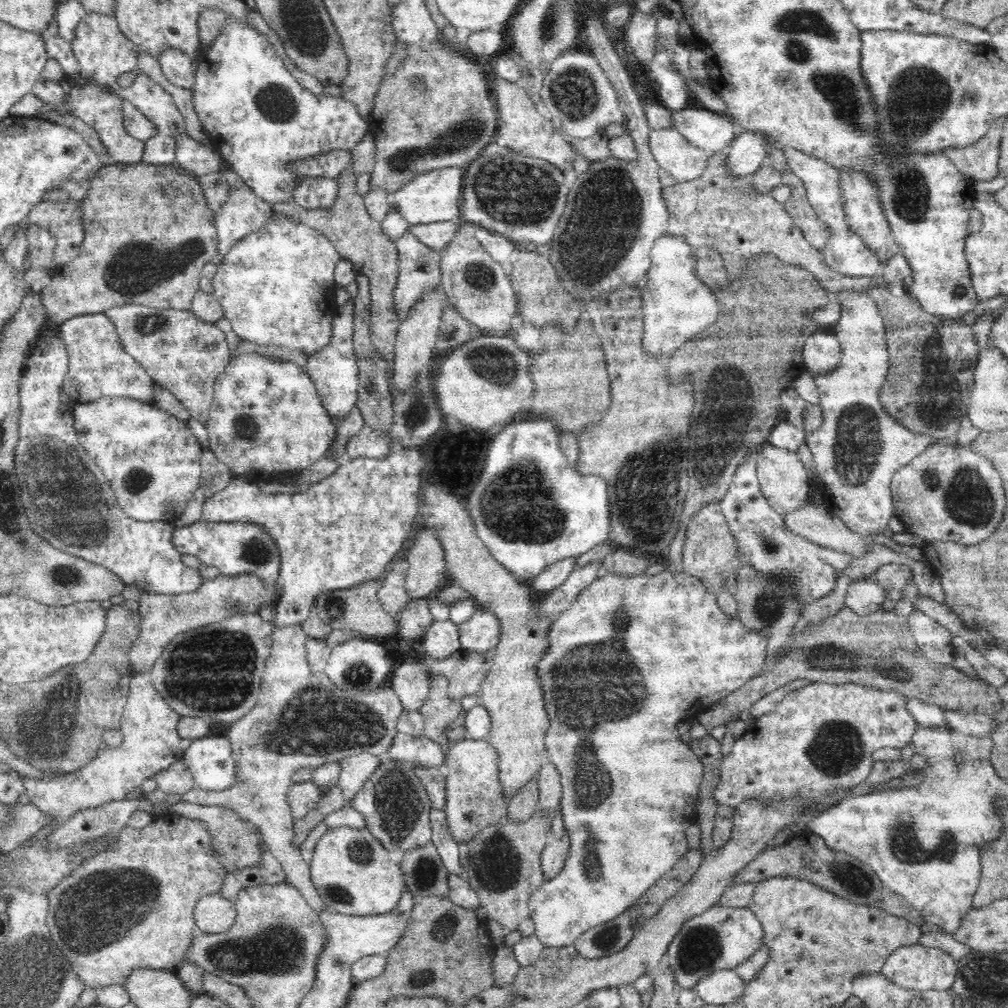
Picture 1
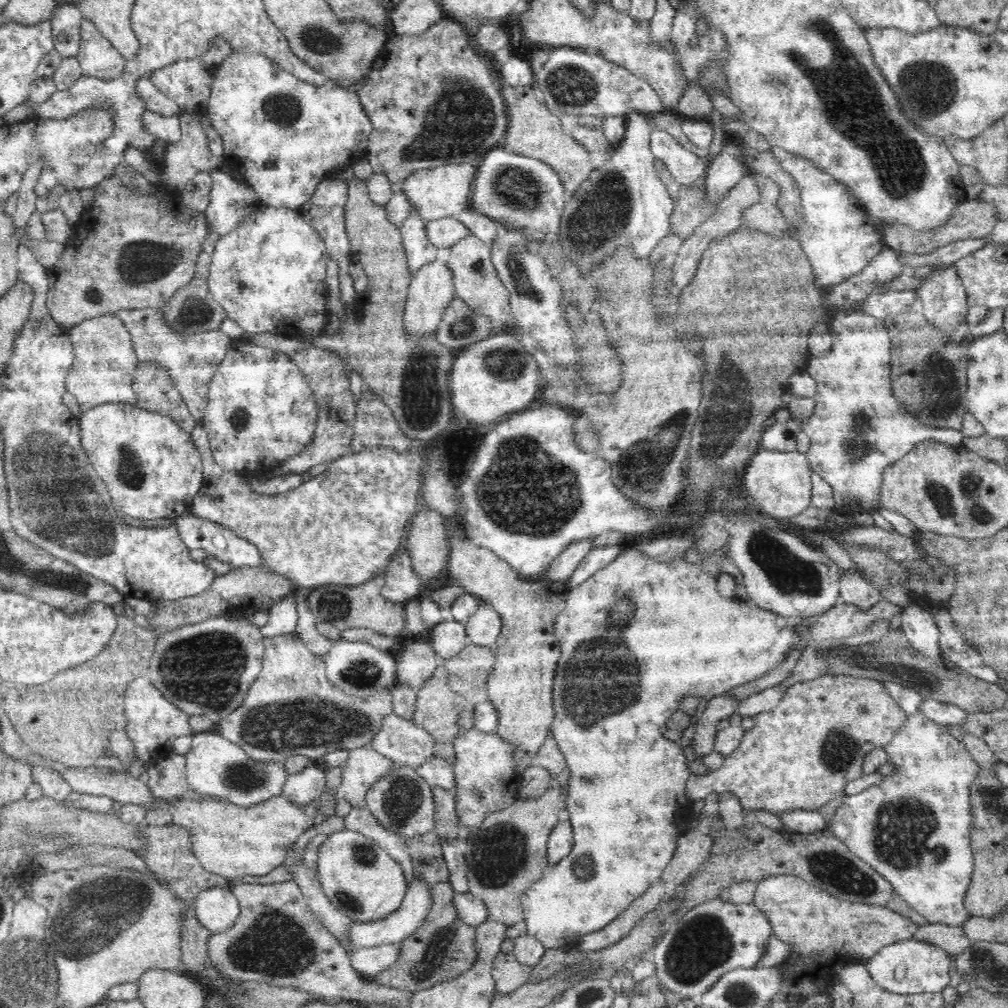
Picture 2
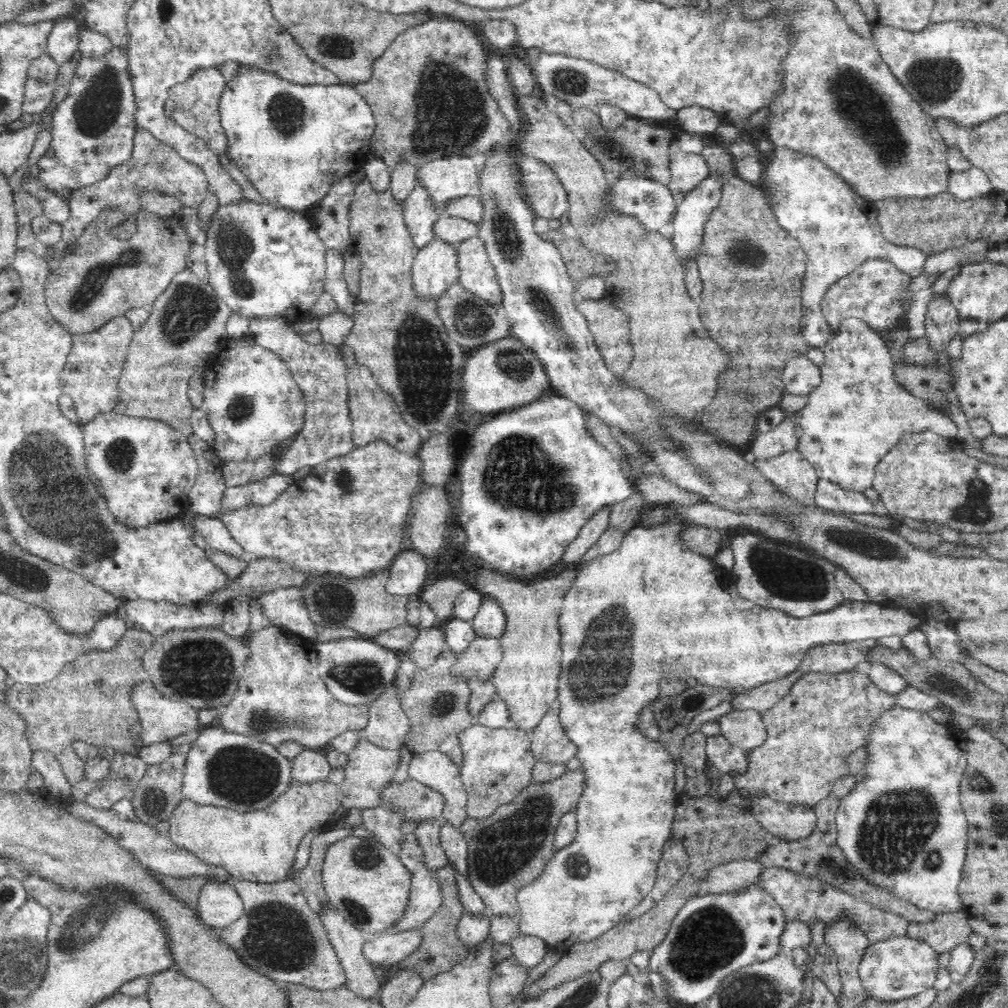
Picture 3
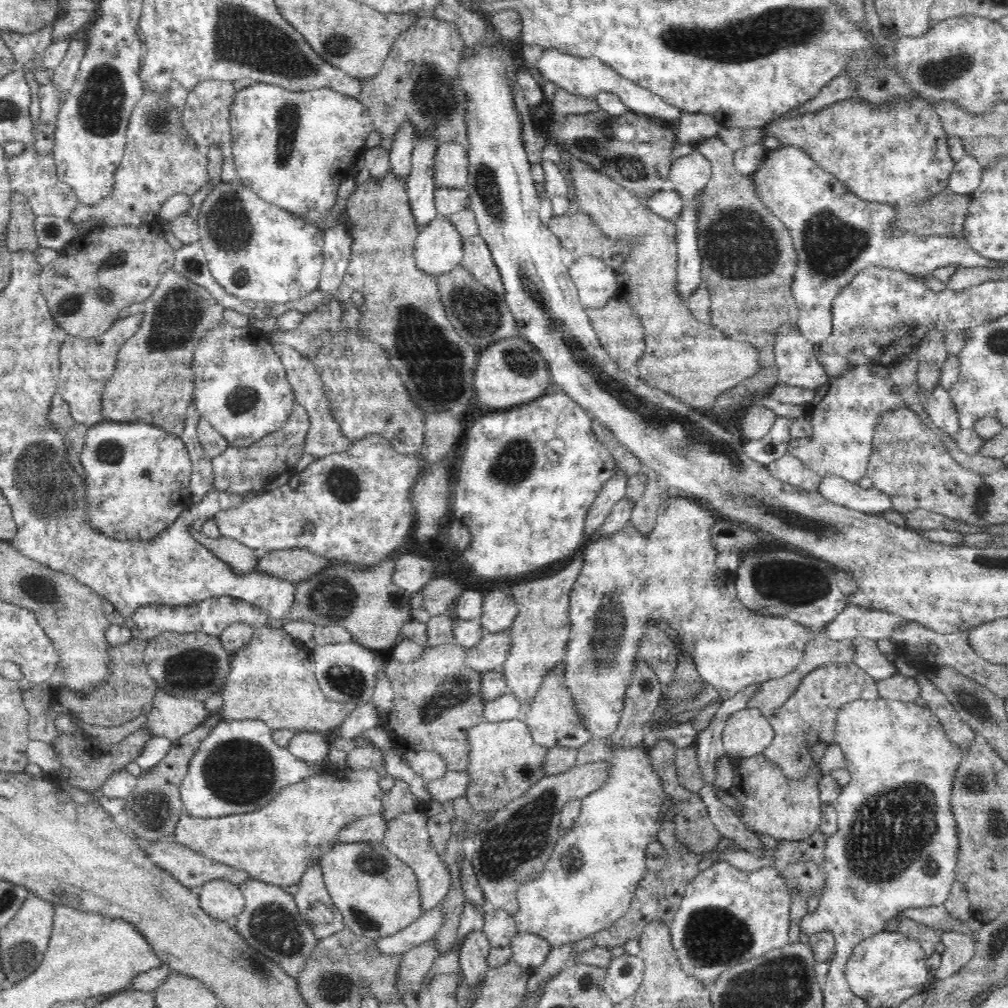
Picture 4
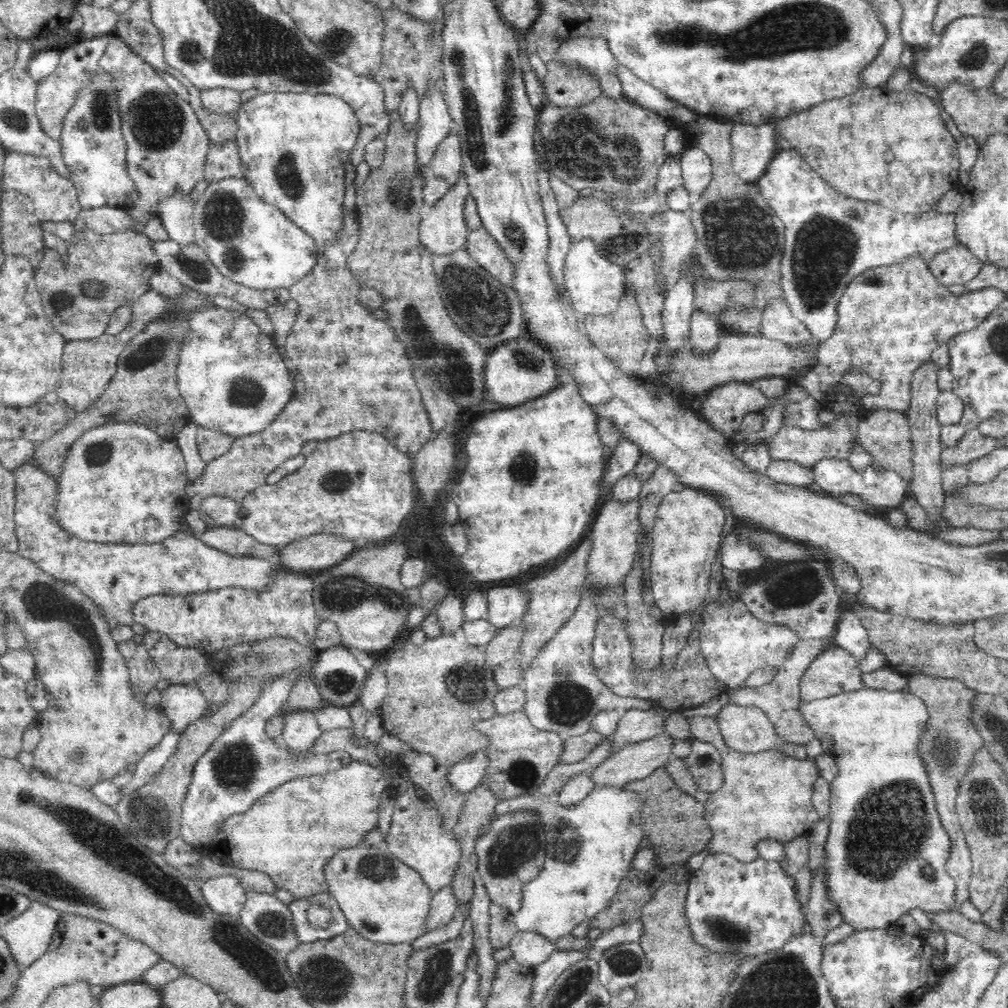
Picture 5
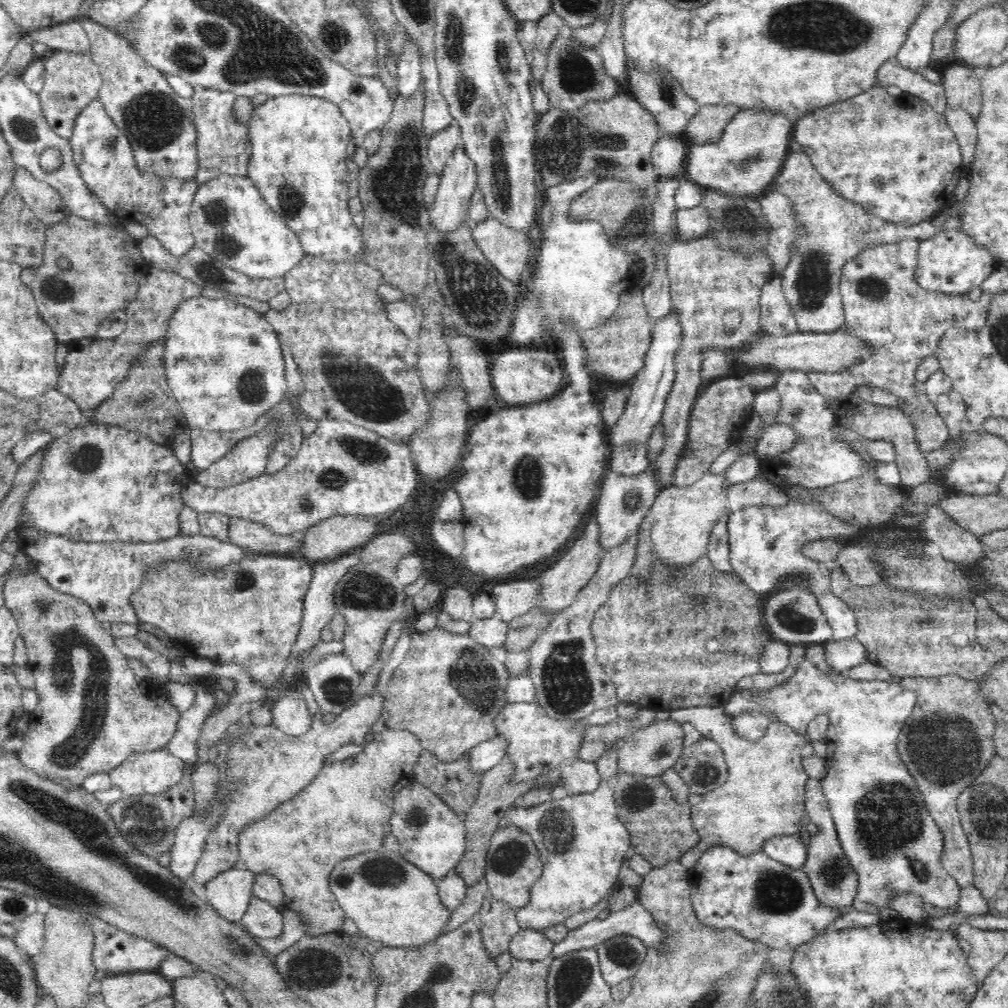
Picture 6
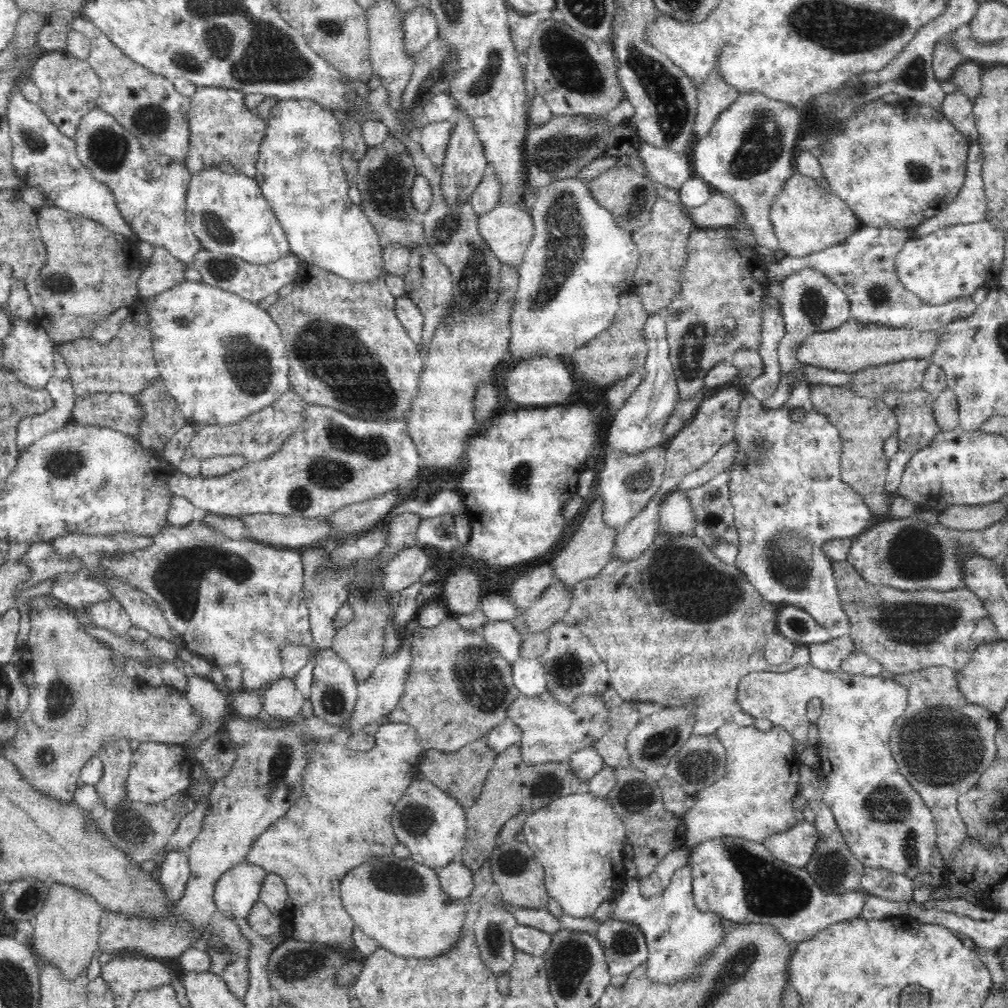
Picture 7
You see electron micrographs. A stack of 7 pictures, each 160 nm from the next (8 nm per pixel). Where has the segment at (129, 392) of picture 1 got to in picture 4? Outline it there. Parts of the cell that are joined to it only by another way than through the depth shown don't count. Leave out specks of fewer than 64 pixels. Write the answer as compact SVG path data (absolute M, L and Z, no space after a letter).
M141 313L122 318L122 320L117 319L104 334L86 338L86 340L70 335L66 338L60 352L57 392L62 394L69 404L75 423L92 427L102 421L102 394L104 394L106 382L112 378L116 369L120 347L132 337L132 334L136 335L143 318L144 314Z

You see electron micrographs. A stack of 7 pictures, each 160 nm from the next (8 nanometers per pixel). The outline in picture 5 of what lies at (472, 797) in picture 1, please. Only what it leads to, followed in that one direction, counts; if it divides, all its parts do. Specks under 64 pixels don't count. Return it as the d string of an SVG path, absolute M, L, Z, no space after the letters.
M516 710L510 714L498 714L489 719L475 722L475 729L489 737L489 746L485 748L488 755L488 770L482 778L482 785L486 785L494 797L500 801L522 796L537 796L539 787L544 783L548 774L559 764L559 756L564 748L564 740L555 732L538 730L523 710Z

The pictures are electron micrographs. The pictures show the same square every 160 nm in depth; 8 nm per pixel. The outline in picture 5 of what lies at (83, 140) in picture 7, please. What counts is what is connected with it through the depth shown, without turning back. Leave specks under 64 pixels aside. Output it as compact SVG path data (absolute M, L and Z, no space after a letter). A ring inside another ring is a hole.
M98 68L84 90L65 114L61 132L63 161L69 170L70 182L77 188L84 210L100 207L129 209L137 199L137 190L125 169L127 144L122 132L118 107L118 90L114 77ZM189 194L168 196L158 204L158 218L168 233L169 239L180 245L195 243L193 212L195 202Z

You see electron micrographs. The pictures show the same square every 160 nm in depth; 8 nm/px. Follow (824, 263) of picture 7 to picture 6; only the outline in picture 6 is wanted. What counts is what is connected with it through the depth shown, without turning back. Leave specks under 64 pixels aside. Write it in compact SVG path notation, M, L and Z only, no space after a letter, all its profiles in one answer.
M904 238L904 240L900 240L900 242L894 242L894 244L878 244L878 246L874 246L874 248L868 248L868 250L864 250L864 252L860 252L854 260L850 260L850 262L846 262L846 266L842 268L842 276L840 276L840 284L839 284L839 292L841 293L843 302L844 302L844 317L845 322L842 327L842 330L848 331L848 335L852 335L852 337L859 338L861 342L863 342L868 348L871 348L872 354L868 354L866 358L862 358L860 362L856 362L856 364L850 366L850 368L846 368L846 370L840 371L832 371L830 372L811 372L807 373L807 377L809 381L812 383L812 386L816 388L816 390L823 394L827 398L838 398L840 396L846 397L850 394L853 394L853 390L857 386L866 385L869 387L876 387L882 390L887 390L891 392L893 396L899 398L899 400L903 400L906 402L908 398L912 398L912 396L916 396L918 393L916 390L916 371L919 370L921 361L924 358L933 356L938 348L938 342L940 338L944 337L944 334L953 327L962 328L965 331L978 331L984 329L984 326L987 326L987 317L988 310L990 307L990 302L992 301L993 295L982 293L980 298L974 302L974 300L970 300L968 295L952 295L952 294L943 294L942 292L929 292L928 290L924 290L924 288L920 287L918 281L916 281L916 268L918 268L918 246L920 243L916 240L910 240L909 238Z

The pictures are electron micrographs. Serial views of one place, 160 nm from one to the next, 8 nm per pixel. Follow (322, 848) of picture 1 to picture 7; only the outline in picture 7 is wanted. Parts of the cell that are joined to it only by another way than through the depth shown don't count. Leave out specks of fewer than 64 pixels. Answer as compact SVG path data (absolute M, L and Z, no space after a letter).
M394 854L372 857L342 877L339 891L342 905L355 926L373 938L379 948L389 950L398 957L421 959L444 954L459 941L467 916L464 899L449 898L441 888L437 871L411 857L402 859Z

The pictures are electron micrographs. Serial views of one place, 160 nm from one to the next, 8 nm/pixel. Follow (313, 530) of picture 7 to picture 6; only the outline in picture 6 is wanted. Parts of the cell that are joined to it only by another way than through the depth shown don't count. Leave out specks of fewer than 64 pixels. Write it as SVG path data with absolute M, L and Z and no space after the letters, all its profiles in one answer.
M236 516L229 518L228 538L230 543L241 546L251 553L284 555L301 547L306 531L280 536L259 522Z

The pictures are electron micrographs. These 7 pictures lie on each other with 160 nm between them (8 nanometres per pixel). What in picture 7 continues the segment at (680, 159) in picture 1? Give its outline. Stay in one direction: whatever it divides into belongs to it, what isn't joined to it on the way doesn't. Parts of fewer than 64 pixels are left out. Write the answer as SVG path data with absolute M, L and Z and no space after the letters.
M749 93L738 96L734 104L730 104L714 122L708 134L696 138L690 153L691 169L695 176L709 184L714 192L723 193L733 198L743 209L743 217L756 239L756 246L764 246L773 250L774 264L780 264L786 256L778 244L778 237L769 217L771 204L775 196L782 190L784 183L795 172L794 160L800 154L798 140L809 136L814 128L826 128L824 122L818 122L812 112L800 113L795 106L772 100L762 93Z

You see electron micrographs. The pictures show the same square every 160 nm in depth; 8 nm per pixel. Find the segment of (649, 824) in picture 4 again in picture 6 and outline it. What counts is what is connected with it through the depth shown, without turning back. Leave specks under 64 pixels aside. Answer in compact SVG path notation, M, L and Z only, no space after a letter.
M604 779L594 792L550 800L534 808L512 805L508 816L514 825L530 834L543 862L543 874L530 889L530 902L516 912L516 919L522 929L542 931L554 924L564 924L574 914L594 908L602 898L613 893L624 854L631 847L631 835L620 821L615 791Z

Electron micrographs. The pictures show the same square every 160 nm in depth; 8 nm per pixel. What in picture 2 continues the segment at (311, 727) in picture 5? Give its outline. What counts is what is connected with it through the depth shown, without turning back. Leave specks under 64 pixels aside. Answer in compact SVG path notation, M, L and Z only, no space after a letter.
M311 762L304 770L287 776L283 796L298 807L306 807L318 801L326 784L325 769L317 762Z

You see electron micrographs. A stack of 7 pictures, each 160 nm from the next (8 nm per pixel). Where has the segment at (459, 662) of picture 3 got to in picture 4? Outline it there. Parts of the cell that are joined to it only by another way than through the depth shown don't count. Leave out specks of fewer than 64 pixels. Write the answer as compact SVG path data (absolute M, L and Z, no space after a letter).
M508 631L485 633L471 649L467 649L465 666L482 673L501 670L508 658L510 643Z

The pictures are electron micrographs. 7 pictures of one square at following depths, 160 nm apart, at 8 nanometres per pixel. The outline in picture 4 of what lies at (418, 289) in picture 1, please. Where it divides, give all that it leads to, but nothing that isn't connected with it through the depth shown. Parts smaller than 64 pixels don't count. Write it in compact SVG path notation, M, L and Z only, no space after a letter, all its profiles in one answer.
M420 136L411 156L412 170L407 183L407 195L418 230L437 218L434 161L437 142L433 136Z

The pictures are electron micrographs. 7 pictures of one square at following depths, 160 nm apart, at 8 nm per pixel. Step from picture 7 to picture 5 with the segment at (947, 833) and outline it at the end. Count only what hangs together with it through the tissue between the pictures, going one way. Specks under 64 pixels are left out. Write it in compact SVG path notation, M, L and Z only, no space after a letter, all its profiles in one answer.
M912 675L908 680L908 690L924 701L930 713L930 720L926 724L926 732L920 738L918 753L924 758L932 788L936 794L936 808L940 812L942 825L948 832L951 841L950 856L946 862L946 870L955 880L956 907L960 909L964 902L969 900L969 884L972 878L971 854L967 848L967 841L962 833L958 814L956 813L956 800L960 788L960 780L968 774L968 767L977 750L984 748L985 744L981 734L971 721L973 712L971 700L975 698L976 690L968 688L964 682L955 678L936 678L930 675Z

